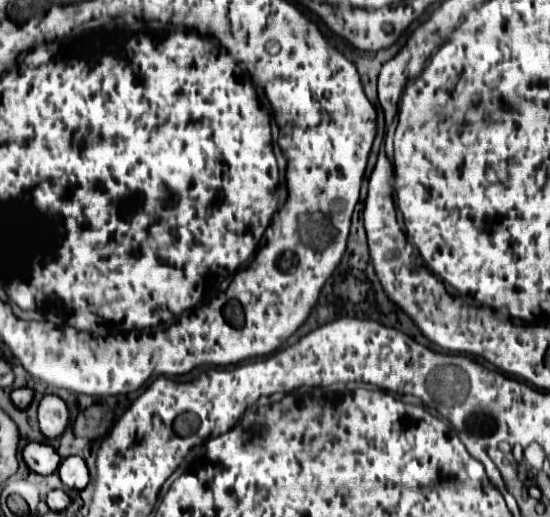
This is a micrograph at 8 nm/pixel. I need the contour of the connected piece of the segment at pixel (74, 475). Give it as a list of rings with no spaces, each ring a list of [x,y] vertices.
[[[80,456],[64,458],[60,468],[58,468],[58,474],[70,490],[84,490],[88,486],[88,480],[90,480],[86,462]]]

